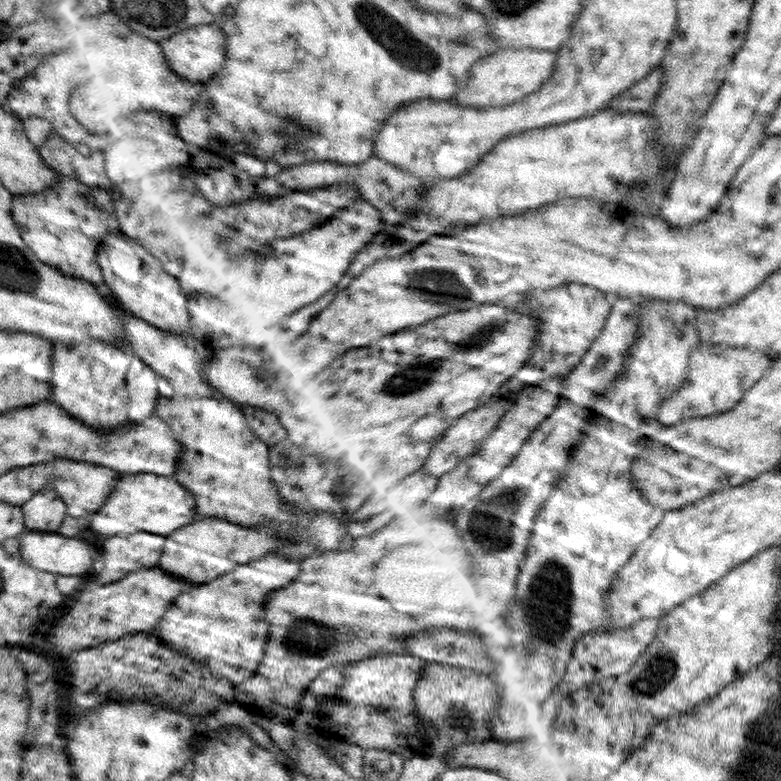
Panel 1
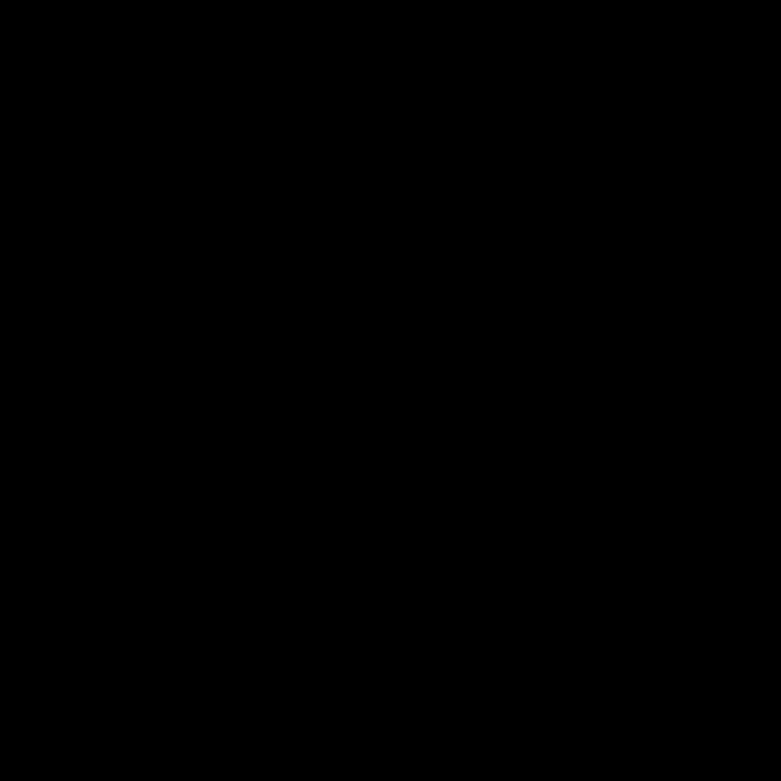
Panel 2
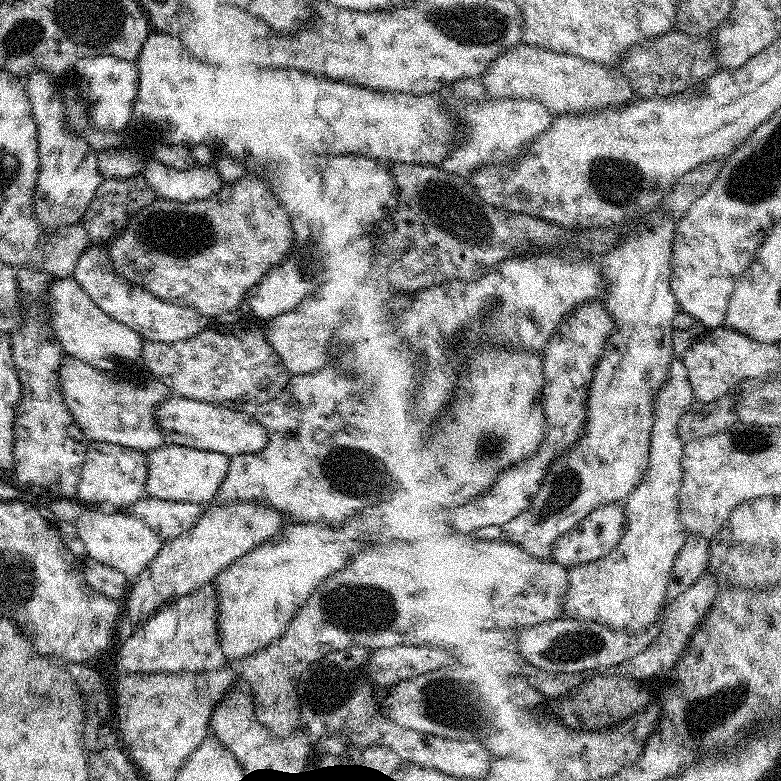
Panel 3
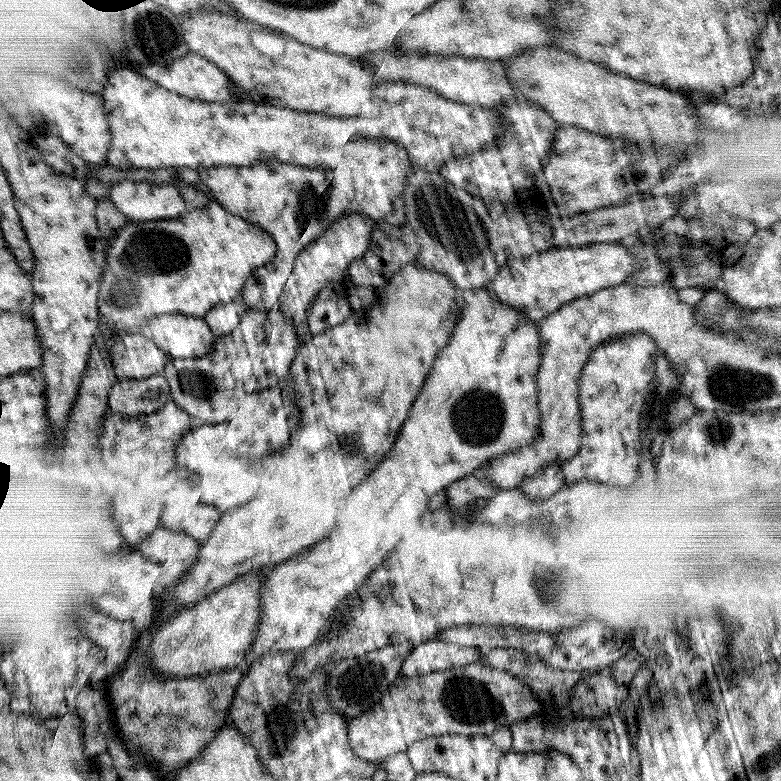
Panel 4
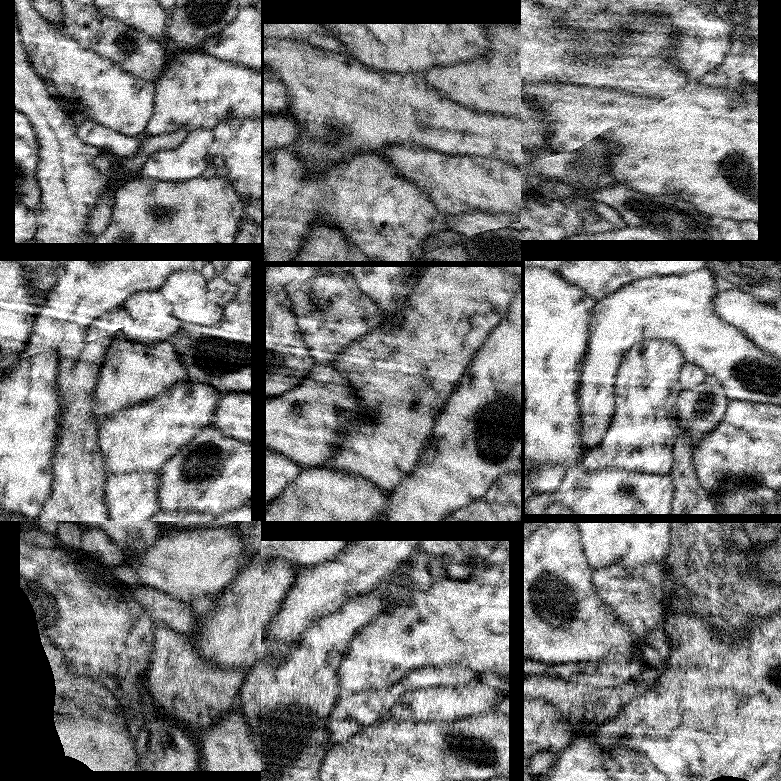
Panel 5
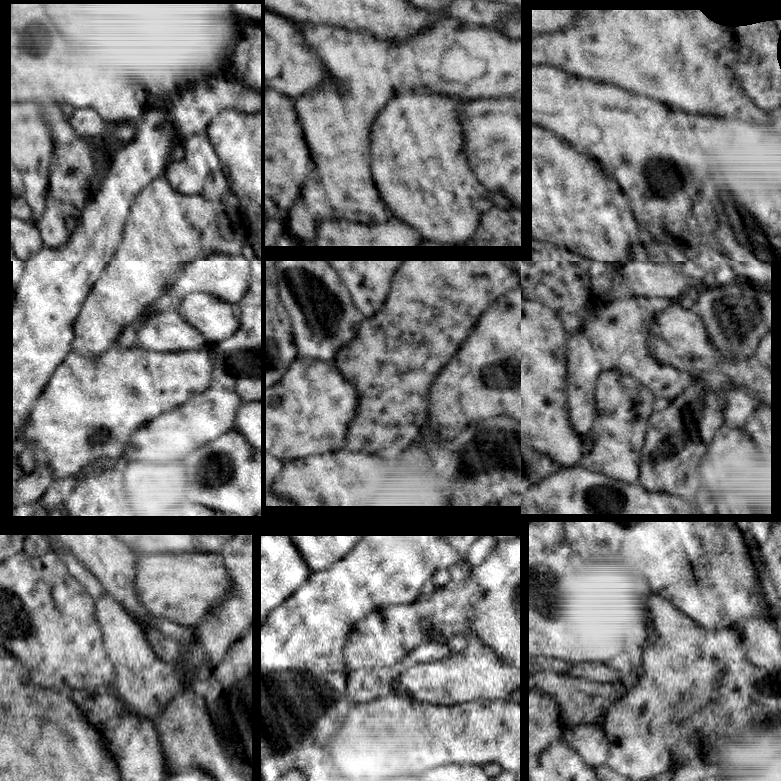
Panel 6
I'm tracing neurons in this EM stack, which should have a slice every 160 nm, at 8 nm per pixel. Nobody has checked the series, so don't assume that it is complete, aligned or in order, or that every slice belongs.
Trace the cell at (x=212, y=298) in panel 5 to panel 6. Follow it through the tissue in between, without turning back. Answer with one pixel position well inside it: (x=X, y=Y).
(x=221, y=271)

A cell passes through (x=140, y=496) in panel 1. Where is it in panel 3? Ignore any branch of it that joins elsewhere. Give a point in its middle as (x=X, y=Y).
(x=177, y=473)

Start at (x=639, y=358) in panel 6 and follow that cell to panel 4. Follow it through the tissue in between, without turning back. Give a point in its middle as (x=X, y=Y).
(x=713, y=371)

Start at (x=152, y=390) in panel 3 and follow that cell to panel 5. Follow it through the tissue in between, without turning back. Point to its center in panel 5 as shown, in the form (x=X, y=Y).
(x=146, y=438)

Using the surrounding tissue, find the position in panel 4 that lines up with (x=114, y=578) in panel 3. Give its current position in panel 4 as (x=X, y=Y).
(x=97, y=623)

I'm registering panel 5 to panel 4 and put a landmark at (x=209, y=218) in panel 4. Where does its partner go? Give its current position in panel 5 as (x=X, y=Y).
(x=223, y=185)

